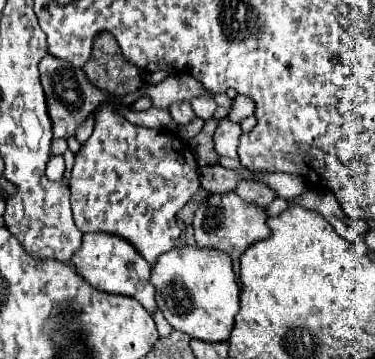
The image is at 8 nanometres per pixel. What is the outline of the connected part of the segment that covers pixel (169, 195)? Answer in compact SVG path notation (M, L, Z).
M103 101L95 111L93 135L77 153L69 181L75 225L81 229L81 233L103 231L133 243L137 253L153 267L161 253L167 253L175 247L181 235L175 215L199 189L197 179L199 179L199 165L193 157L193 151L189 151L179 139L149 127L133 125L119 115L117 103Z

